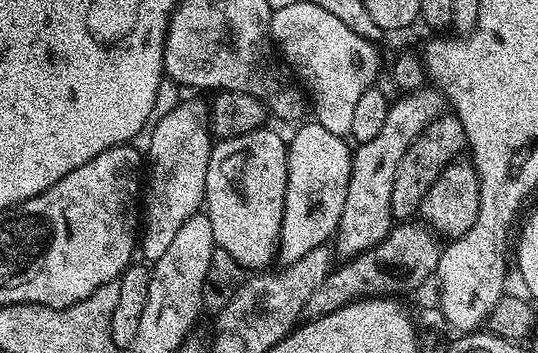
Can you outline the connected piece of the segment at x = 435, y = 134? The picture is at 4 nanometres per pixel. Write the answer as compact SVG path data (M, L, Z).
M452 112L446 114L438 113L423 128L423 132L403 152L399 160L399 168L395 172L395 184L391 188L391 208L393 217L397 220L409 220L418 213L421 201L425 193L439 180L439 176L448 166L454 165L458 161L457 153L466 149L467 143L463 124L457 119L457 115Z

